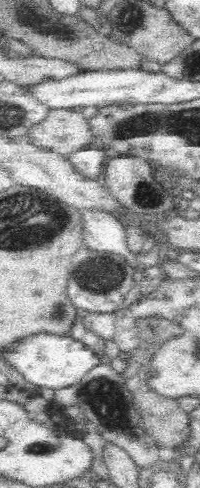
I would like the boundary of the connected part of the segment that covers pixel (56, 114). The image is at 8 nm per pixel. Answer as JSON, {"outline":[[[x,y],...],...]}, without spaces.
{"outline":[[[51,109],[48,118],[28,133],[35,145],[51,149],[63,156],[92,146],[95,131],[81,112],[71,109]]]}

